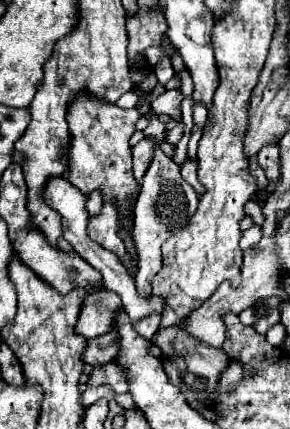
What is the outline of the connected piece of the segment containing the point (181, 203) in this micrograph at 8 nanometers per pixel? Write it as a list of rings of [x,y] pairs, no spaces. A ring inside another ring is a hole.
[[[160,148],[154,152],[154,160],[140,182],[140,196],[134,208],[134,242],[136,252],[140,256],[138,272],[136,272],[136,286],[140,286],[140,294],[150,294],[150,280],[162,268],[162,254],[160,248],[168,236],[188,224],[188,218],[196,212],[198,194],[184,182],[180,176],[180,166],[168,158]]]

